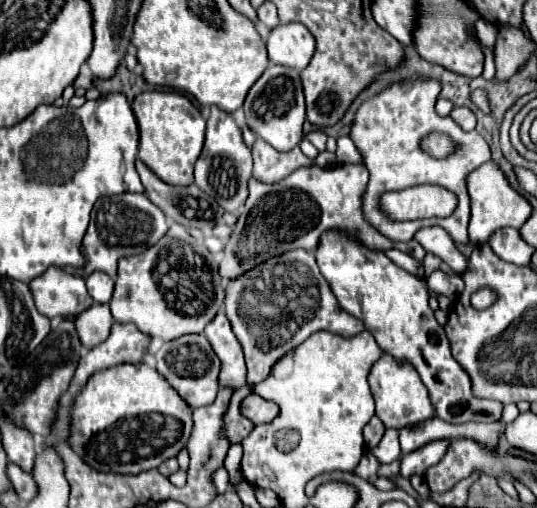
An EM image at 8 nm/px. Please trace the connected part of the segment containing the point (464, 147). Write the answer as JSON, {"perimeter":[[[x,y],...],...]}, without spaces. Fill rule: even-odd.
{"perimeter":[[[417,79],[417,81],[407,81],[399,85],[391,85],[385,91],[381,91],[375,99],[363,103],[357,109],[355,123],[351,127],[351,137],[355,145],[359,147],[363,161],[371,173],[367,195],[363,197],[363,211],[367,211],[367,219],[377,225],[383,235],[395,241],[411,241],[413,235],[429,225],[439,225],[443,227],[455,243],[469,245],[469,195],[465,187],[465,175],[471,173],[475,167],[491,159],[491,150],[486,140],[477,133],[476,130],[463,131],[451,117],[441,117],[435,113],[435,103],[439,97],[439,83],[435,79]],[[431,131],[441,131],[451,135],[459,143],[459,151],[449,155],[447,159],[433,159],[425,151],[421,151],[419,141]],[[413,185],[441,185],[447,187],[449,191],[455,191],[459,197],[459,205],[453,215],[445,219],[415,219],[415,221],[393,221],[385,217],[381,211],[379,199],[387,191],[397,191],[397,189],[407,189]]]}

